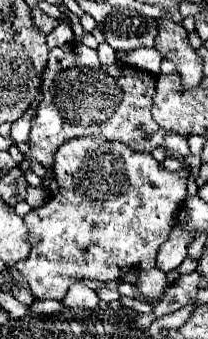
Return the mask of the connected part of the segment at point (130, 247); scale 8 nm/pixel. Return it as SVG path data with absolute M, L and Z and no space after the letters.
M76 137L58 147L54 155L54 179L58 191L52 193L42 207L32 209L24 217L30 255L26 257L26 265L24 261L16 265L30 283L34 297L60 301L66 295L66 289L82 277L124 281L126 271L134 271L138 293L148 301L160 301L168 287L168 279L166 273L156 267L156 255L176 223L176 211L184 201L188 175L188 169L178 173L164 169L150 151L132 151L120 141L108 141L102 137Z

